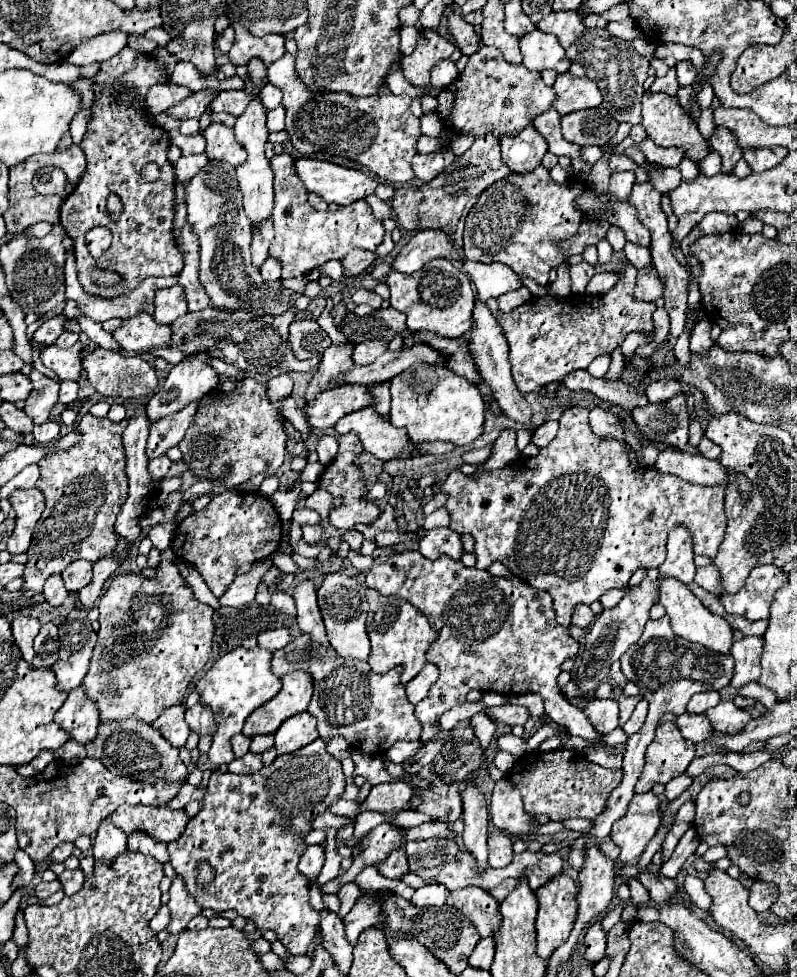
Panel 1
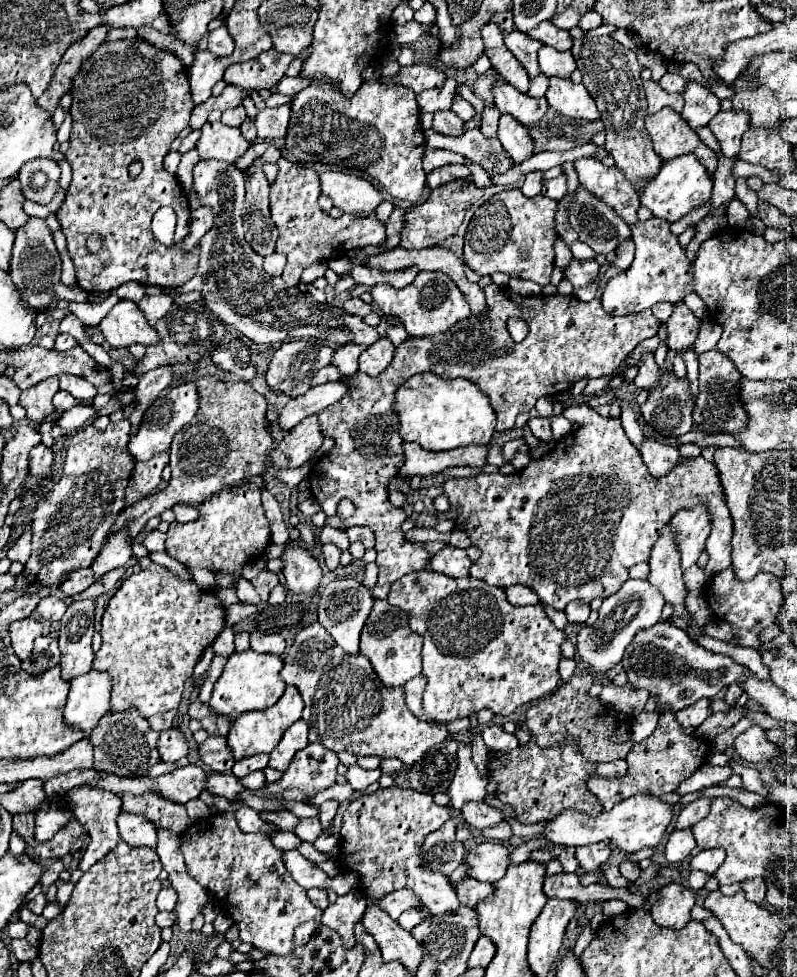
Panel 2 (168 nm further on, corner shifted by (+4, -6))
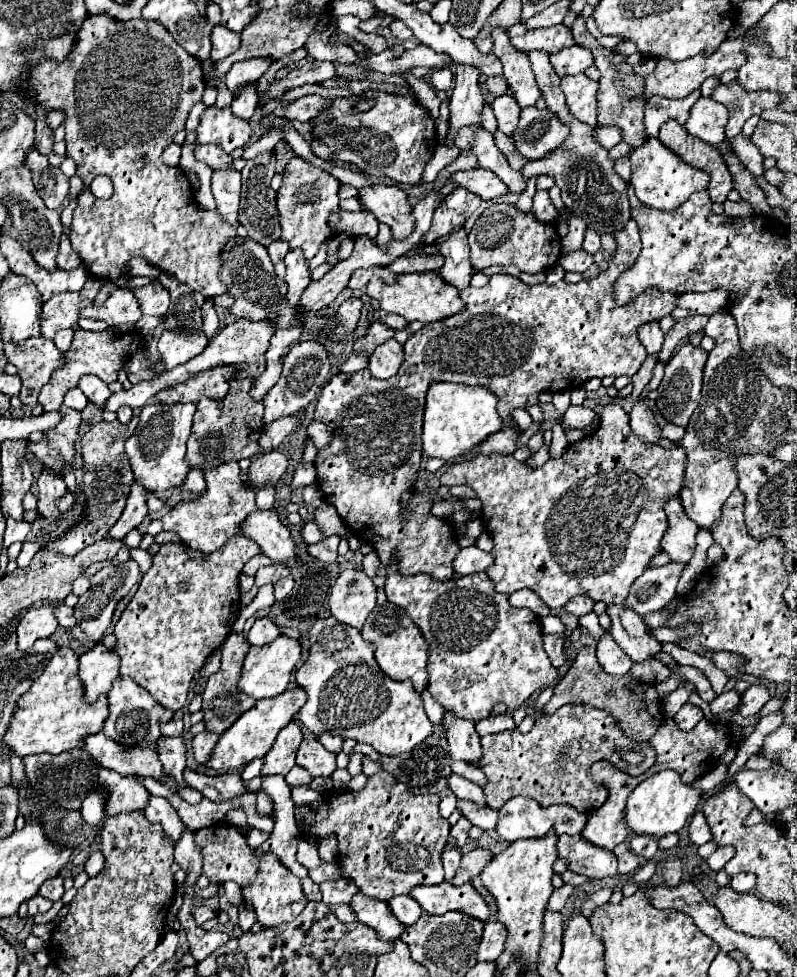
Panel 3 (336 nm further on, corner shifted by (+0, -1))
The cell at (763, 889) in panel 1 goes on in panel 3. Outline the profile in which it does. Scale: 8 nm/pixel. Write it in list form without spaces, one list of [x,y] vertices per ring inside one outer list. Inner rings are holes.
[[[740,873],[730,881],[730,887],[738,893],[750,893],[756,889],[756,875],[754,873]]]

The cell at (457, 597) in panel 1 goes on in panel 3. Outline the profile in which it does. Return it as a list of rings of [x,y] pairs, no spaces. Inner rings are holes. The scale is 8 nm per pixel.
[[[392,563],[392,565],[388,567],[386,595],[388,595],[388,601],[390,601],[390,603],[394,603],[394,605],[398,605],[398,607],[404,607],[404,611],[406,611],[408,617],[418,625],[418,629],[422,631],[422,635],[424,635],[424,639],[426,639],[426,643],[428,643],[428,691],[430,691],[430,695],[432,695],[444,709],[448,709],[450,713],[454,713],[454,715],[460,717],[460,719],[468,719],[468,721],[474,721],[474,723],[476,723],[476,721],[488,717],[490,711],[492,711],[492,707],[494,707],[496,703],[504,703],[504,705],[508,707],[508,715],[510,715],[512,711],[516,711],[518,707],[522,707],[536,691],[552,685],[552,683],[558,679],[558,669],[548,661],[548,655],[546,655],[546,651],[544,651],[544,647],[542,647],[542,629],[540,629],[538,617],[536,617],[530,609],[512,607],[512,605],[508,603],[508,595],[498,593],[498,591],[494,589],[494,583],[490,581],[490,577],[488,577],[484,571],[474,573],[474,575],[464,575],[464,577],[452,577],[452,579],[448,579],[448,581],[432,581],[432,577],[426,575],[426,573],[416,573],[416,575],[408,575],[408,577],[398,575],[398,569],[396,569],[396,565]]]

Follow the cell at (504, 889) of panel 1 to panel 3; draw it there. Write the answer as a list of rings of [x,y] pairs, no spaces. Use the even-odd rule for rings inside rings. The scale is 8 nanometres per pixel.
[[[446,847],[444,853],[442,853],[442,863],[444,863],[444,871],[446,871],[446,881],[448,883],[452,883],[456,871],[460,869],[460,857],[462,857],[462,853],[456,847]]]

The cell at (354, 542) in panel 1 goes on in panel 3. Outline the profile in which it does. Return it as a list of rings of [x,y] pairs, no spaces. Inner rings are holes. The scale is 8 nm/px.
[[[308,521],[308,523],[304,523],[304,529],[302,529],[302,535],[304,535],[304,541],[306,543],[318,543],[318,541],[322,541],[324,539],[324,533],[320,531],[320,527],[314,523],[314,521]]]

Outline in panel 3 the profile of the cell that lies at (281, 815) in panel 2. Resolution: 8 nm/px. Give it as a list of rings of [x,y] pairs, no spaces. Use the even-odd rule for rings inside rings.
[[[258,791],[258,813],[266,817],[272,811],[274,811],[274,801],[264,791]]]

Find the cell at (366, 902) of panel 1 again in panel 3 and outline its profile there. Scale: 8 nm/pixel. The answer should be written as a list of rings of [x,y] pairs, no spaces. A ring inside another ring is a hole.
[[[440,883],[440,885],[416,885],[410,893],[420,907],[430,913],[430,915],[442,915],[446,911],[464,911],[470,913],[472,917],[486,921],[488,919],[488,905],[484,899],[476,893],[476,889],[470,883],[464,883],[460,887],[454,887],[450,883]]]

